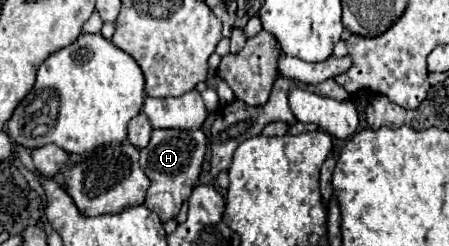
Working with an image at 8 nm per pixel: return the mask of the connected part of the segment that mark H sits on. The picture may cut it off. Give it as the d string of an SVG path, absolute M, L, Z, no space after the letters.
M154 130L150 144L140 150L140 166L150 178L144 206L160 216L162 222L174 220L182 204L190 198L202 172L206 156L206 134L202 130Z

